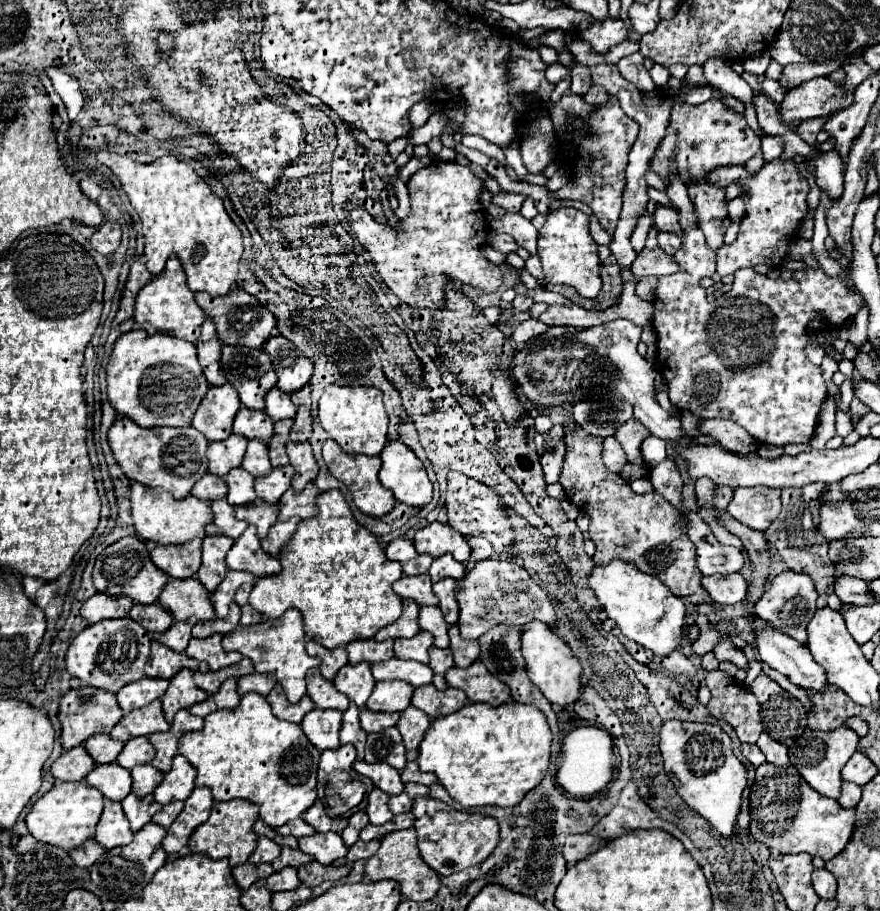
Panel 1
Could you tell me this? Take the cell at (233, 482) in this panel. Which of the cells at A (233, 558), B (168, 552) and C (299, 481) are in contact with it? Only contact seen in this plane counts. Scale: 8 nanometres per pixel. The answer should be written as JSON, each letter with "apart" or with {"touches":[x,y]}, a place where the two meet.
{"A":"apart","B":"apart","C":"apart"}

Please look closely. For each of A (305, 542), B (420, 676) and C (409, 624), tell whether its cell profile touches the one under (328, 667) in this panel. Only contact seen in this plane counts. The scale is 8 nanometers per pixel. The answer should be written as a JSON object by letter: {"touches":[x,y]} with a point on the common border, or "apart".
{"A":{"touches":[331,648]},"B":"apart","C":"apart"}

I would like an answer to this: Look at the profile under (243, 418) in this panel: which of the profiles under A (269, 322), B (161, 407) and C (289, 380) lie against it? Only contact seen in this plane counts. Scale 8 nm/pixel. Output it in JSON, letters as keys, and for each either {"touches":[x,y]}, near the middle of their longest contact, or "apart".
{"A":"apart","B":"apart","C":"apart"}

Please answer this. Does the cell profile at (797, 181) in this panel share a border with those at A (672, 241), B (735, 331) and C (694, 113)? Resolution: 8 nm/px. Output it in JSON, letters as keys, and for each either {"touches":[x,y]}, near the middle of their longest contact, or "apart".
{"A":"apart","B":{"touches":[714,262]},"C":{"touches":[721,167]}}

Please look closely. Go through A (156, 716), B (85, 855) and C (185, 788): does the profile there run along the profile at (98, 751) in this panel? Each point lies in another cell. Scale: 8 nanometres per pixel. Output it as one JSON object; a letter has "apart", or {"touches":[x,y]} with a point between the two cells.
{"A":{"touches":[117,738]},"B":"apart","C":"apart"}

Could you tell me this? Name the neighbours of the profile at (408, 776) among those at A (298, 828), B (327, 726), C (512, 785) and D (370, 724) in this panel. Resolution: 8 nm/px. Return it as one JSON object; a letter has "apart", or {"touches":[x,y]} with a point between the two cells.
{"A":"apart","B":"apart","C":{"touches":[424,770]},"D":"apart"}

